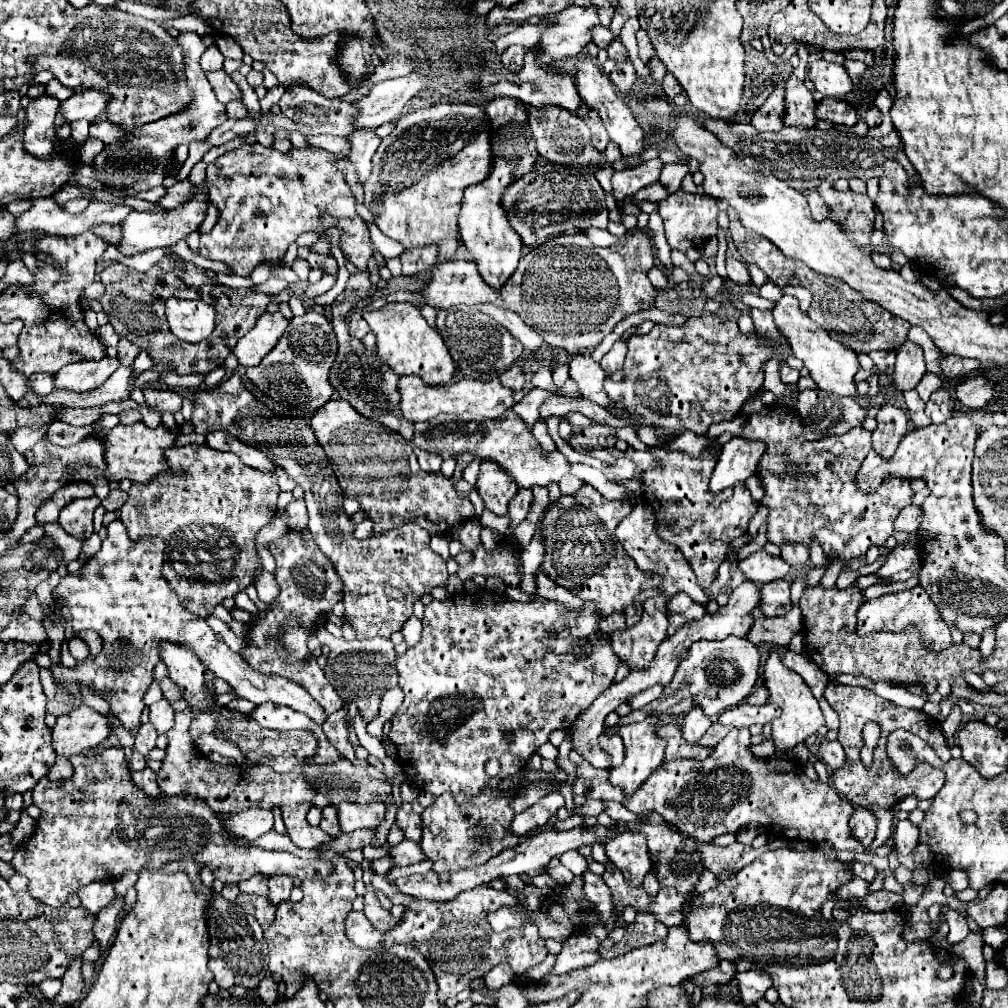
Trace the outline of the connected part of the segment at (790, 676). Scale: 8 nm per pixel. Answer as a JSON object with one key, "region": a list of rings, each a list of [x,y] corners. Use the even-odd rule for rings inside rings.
{"region":[[[770,649],[770,655],[764,663],[762,681],[770,693],[770,701],[778,701],[778,707],[782,711],[780,717],[772,719],[772,739],[780,751],[792,749],[796,743],[802,743],[808,735],[814,735],[824,725],[822,711],[820,711],[818,701],[812,695],[810,687],[804,683],[804,679],[798,673],[794,673],[792,669],[782,665],[782,657],[776,649]]]}

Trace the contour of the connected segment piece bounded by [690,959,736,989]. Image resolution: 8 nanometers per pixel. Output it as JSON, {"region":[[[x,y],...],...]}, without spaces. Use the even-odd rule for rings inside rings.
{"region":[[[720,959],[716,967],[710,967],[710,969],[702,971],[700,975],[692,977],[690,981],[694,983],[694,987],[704,989],[706,985],[714,985],[714,983],[728,983],[728,981],[732,981],[734,973],[736,973],[736,971],[734,971],[734,963],[730,963],[730,961],[726,961],[726,959]]]}

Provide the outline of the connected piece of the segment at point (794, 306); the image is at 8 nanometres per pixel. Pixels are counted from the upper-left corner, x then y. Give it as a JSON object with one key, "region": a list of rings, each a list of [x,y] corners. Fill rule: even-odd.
{"region":[[[784,295],[780,299],[780,303],[774,303],[772,315],[774,315],[774,323],[776,323],[778,331],[790,343],[794,357],[804,361],[804,367],[808,369],[810,377],[814,379],[814,383],[822,391],[830,391],[830,393],[844,395],[844,397],[856,397],[858,395],[856,389],[854,389],[852,377],[860,369],[860,363],[858,363],[858,357],[852,349],[834,341],[818,323],[814,323],[804,311],[800,311],[798,299],[792,297],[792,295]]]}

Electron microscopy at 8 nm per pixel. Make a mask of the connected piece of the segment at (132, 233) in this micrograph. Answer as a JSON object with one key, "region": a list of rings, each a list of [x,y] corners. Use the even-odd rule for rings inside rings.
{"region":[[[194,187],[194,199],[190,203],[186,203],[184,207],[178,207],[178,209],[172,209],[170,213],[166,215],[154,215],[154,213],[130,213],[122,223],[120,223],[120,233],[122,233],[122,239],[120,243],[116,245],[116,249],[130,257],[130,255],[136,255],[136,253],[144,253],[144,251],[150,251],[150,249],[156,249],[156,247],[170,247],[174,243],[178,243],[180,239],[184,239],[190,231],[198,229],[198,225],[202,223],[204,219],[204,211],[206,211],[206,193],[200,193],[200,189]]]}

